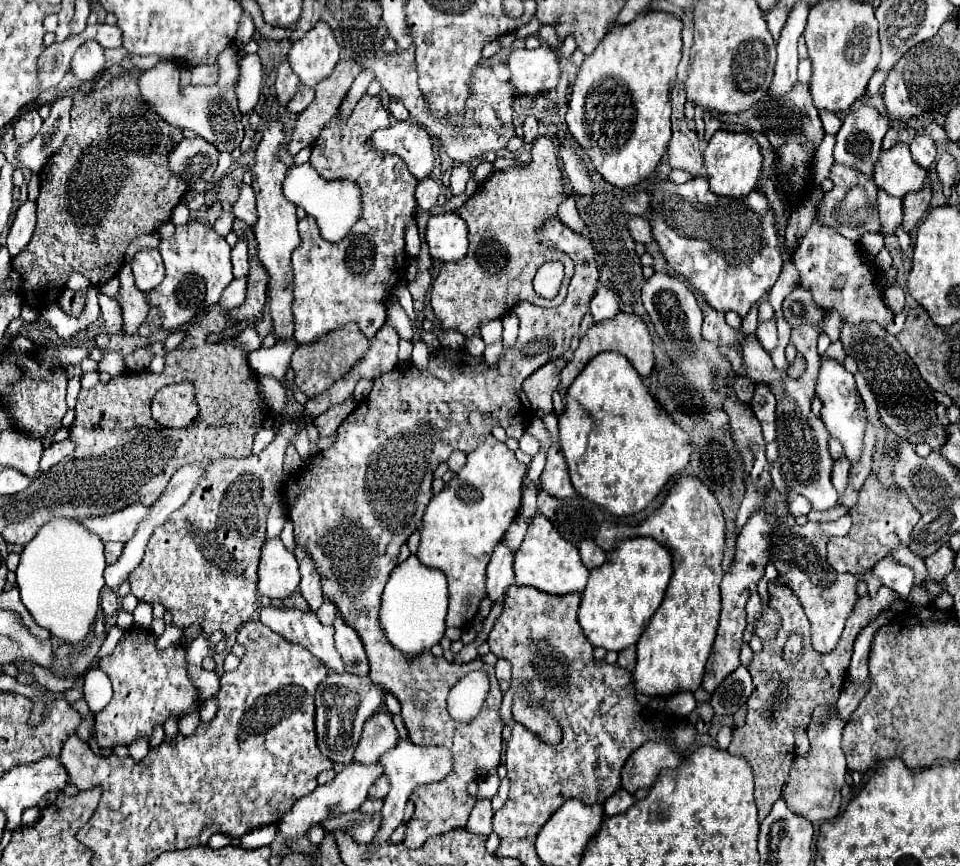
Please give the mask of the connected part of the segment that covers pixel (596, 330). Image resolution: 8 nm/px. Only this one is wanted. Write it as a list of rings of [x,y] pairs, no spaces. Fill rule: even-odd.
[[[616,313],[616,317],[608,319],[608,321],[600,321],[600,323],[594,323],[586,335],[580,339],[580,345],[578,349],[574,351],[574,357],[568,361],[568,365],[564,367],[562,371],[562,393],[570,387],[570,383],[576,379],[576,375],[584,369],[584,365],[598,353],[602,351],[616,351],[620,355],[624,355],[632,365],[634,369],[642,375],[642,377],[648,377],[652,373],[652,367],[654,367],[654,353],[652,353],[652,339],[650,339],[650,333],[648,333],[648,327],[646,323],[634,315],[634,313]]]

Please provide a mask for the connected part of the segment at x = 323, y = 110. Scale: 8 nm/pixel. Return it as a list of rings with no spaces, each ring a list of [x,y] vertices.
[[[338,61],[332,75],[316,85],[316,97],[310,107],[300,113],[296,129],[288,143],[290,155],[296,155],[300,149],[310,147],[318,139],[326,123],[338,113],[346,91],[360,71],[362,67],[356,61]]]

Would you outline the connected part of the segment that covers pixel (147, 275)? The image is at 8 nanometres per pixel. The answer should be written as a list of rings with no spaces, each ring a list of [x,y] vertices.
[[[142,249],[130,261],[136,287],[144,293],[156,289],[164,279],[164,263],[158,249]]]

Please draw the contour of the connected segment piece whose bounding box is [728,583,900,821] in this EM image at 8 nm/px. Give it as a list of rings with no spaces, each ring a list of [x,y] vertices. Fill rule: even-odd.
[[[774,583],[768,585],[768,593],[770,593],[770,607],[774,607],[782,617],[780,631],[774,641],[764,643],[762,653],[756,653],[752,659],[752,665],[748,667],[752,675],[752,683],[754,683],[754,691],[748,699],[748,717],[742,727],[732,731],[732,743],[728,747],[728,753],[744,757],[754,771],[754,797],[760,821],[764,821],[772,803],[780,797],[780,791],[786,783],[792,759],[796,757],[794,755],[794,731],[800,727],[808,727],[814,707],[836,703],[840,689],[844,685],[846,669],[850,665],[852,645],[854,645],[856,635],[864,629],[864,625],[872,617],[888,609],[894,599],[900,599],[900,595],[896,595],[894,591],[888,591],[888,587],[880,587],[874,599],[860,597],[856,601],[854,611],[850,613],[846,621],[846,629],[844,629],[844,635],[840,637],[836,651],[828,655],[820,655],[818,651],[812,649],[810,623],[802,611],[798,597],[788,587],[780,587]],[[792,633],[804,635],[804,653],[796,663],[786,663],[782,659],[782,649],[784,649],[786,639]]]

